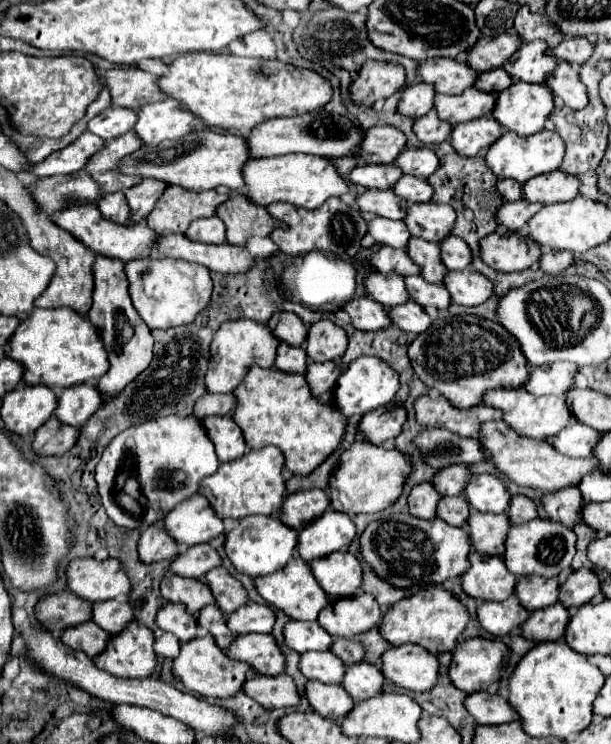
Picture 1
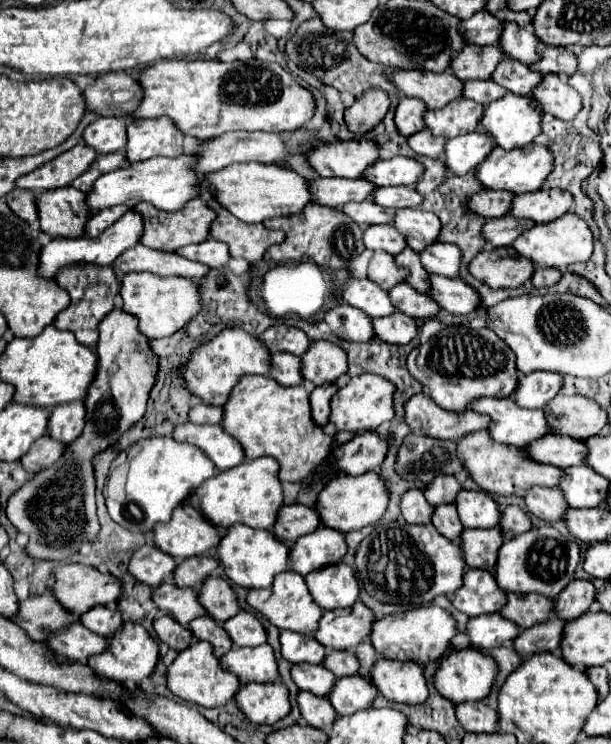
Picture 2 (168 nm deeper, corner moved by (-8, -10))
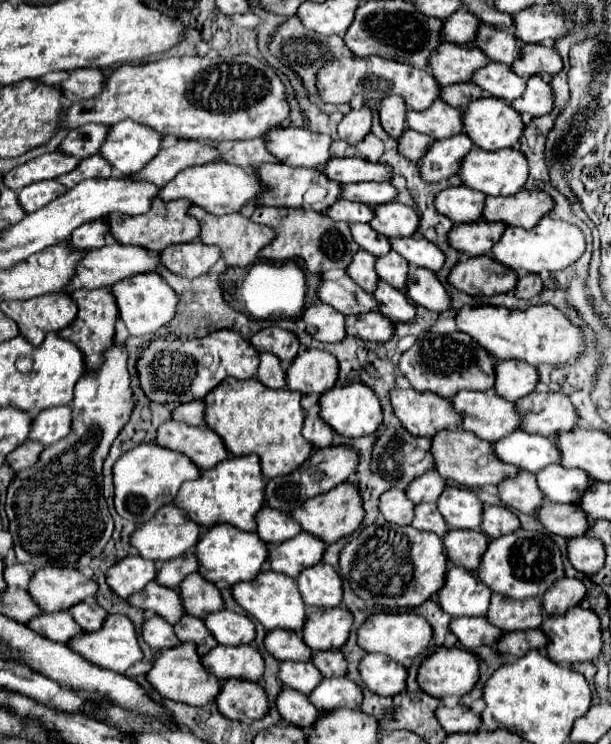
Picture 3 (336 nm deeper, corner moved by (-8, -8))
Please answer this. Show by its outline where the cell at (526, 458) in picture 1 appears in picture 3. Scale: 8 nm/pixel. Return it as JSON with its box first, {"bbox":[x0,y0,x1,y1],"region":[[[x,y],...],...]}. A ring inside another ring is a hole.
{"bbox":[432,427,522,489],"region":[[[452,427],[436,433],[436,437],[432,439],[432,455],[436,461],[436,469],[442,477],[470,489],[476,489],[476,487],[480,489],[484,485],[500,485],[504,479],[516,477],[516,473],[522,471],[516,465],[508,465],[500,461],[496,455],[492,455],[492,443],[476,437],[474,433],[462,431],[460,427]]]}

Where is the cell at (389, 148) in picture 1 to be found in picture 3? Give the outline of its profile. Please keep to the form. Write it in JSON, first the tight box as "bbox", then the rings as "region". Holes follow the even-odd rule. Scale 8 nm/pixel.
{"bbox":[266,129,332,169],"region":[[[272,129],[272,133],[266,135],[266,141],[268,151],[290,167],[322,169],[332,159],[332,139],[310,129]]]}

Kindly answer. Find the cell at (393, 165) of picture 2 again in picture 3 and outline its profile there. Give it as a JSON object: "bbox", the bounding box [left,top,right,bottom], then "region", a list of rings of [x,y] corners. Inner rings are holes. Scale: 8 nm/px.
{"bbox":[322,157,392,183],"region":[[[334,157],[322,169],[328,179],[340,183],[360,183],[360,181],[390,181],[392,169],[388,165],[372,163],[360,157]]]}

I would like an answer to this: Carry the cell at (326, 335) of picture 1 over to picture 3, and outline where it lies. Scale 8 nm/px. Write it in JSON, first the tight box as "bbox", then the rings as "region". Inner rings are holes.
{"bbox":[286,349,338,393],"region":[[[306,349],[286,371],[288,389],[306,393],[324,393],[336,385],[338,361],[322,349]]]}

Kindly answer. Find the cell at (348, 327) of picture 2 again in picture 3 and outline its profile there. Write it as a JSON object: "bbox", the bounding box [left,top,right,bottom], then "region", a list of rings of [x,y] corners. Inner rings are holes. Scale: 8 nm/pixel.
{"bbox":[302,305,348,343],"region":[[[312,305],[304,311],[302,319],[306,321],[306,331],[322,343],[336,343],[348,335],[344,315],[330,305]]]}

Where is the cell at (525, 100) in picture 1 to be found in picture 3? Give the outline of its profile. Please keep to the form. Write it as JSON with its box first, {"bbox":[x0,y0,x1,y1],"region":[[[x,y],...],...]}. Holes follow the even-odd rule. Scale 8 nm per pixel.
{"bbox":[462,95,526,151],"region":[[[492,95],[468,103],[462,119],[464,131],[470,135],[474,145],[486,151],[514,147],[526,129],[522,115],[504,99]]]}

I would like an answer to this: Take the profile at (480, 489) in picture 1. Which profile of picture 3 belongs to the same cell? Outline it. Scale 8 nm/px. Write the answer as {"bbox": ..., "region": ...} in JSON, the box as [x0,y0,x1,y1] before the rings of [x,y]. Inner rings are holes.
{"bbox":[438,487,484,529],"region":[[[448,487],[438,497],[438,509],[444,515],[450,529],[480,529],[480,517],[484,515],[484,503],[468,487]]]}

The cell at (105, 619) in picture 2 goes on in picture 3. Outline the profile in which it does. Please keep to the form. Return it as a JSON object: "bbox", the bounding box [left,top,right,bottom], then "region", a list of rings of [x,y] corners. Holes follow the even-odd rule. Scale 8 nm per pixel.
{"bbox":[70,603,106,631],"region":[[[78,603],[70,609],[70,613],[84,631],[98,631],[106,619],[104,609],[100,609],[100,605],[90,605],[90,603]]]}

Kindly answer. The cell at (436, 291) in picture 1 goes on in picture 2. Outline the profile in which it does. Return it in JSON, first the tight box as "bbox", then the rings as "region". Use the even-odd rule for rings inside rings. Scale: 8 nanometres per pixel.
{"bbox":[388,283,440,319],"region":[[[398,283],[396,287],[392,287],[388,291],[388,295],[390,295],[390,301],[396,307],[396,311],[400,311],[412,319],[428,319],[428,317],[436,315],[440,309],[424,293],[412,291],[406,283]]]}

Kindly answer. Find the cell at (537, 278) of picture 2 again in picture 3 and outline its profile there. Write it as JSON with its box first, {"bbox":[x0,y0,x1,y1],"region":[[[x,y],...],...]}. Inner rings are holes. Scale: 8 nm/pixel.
{"bbox":[516,273,542,299],"region":[[[528,273],[528,275],[520,277],[518,285],[516,285],[516,291],[518,291],[518,297],[532,299],[534,295],[538,295],[542,291],[542,279],[540,279],[540,275]]]}

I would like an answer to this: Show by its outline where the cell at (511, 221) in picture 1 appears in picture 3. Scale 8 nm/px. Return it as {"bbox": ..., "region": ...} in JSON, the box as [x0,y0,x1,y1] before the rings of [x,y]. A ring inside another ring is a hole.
{"bbox":[448,219,508,257],"region":[[[484,219],[474,223],[462,223],[462,225],[454,225],[454,229],[448,233],[448,241],[454,249],[468,253],[472,257],[488,255],[492,251],[492,245],[500,241],[506,227],[508,225],[500,225],[496,221],[488,225],[488,221]]]}

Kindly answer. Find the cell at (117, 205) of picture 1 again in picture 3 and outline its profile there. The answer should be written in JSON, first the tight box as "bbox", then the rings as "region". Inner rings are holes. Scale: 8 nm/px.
{"bbox":[70,219,108,249],"region":[[[96,219],[90,221],[88,225],[80,225],[80,229],[76,229],[76,233],[72,233],[70,237],[70,245],[74,249],[96,249],[102,247],[106,243],[106,233],[108,233],[108,221],[106,219]]]}

